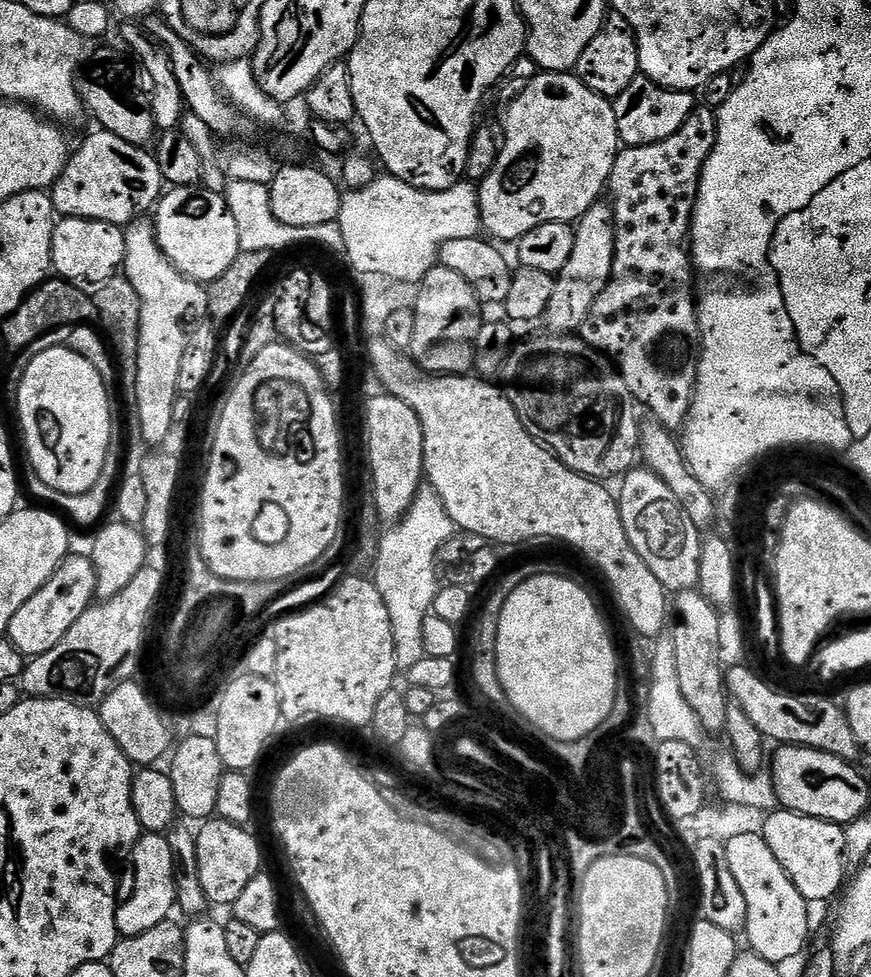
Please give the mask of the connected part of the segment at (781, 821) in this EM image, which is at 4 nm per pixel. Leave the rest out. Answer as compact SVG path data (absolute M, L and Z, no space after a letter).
M773 810L766 815L763 838L766 846L770 846L770 850L774 853L774 858L782 862L782 870L786 870L790 882L798 886L798 894L802 894L804 900L809 902L828 900L836 891L839 893L845 887L844 825L810 817L804 813Z

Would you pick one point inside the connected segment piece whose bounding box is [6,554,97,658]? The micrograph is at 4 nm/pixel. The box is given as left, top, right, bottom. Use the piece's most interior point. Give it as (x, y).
(42, 623)

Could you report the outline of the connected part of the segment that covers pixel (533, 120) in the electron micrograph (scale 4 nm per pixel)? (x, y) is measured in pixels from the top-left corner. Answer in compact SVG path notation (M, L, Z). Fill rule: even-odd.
M541 71L540 76L536 76L516 97L512 100L512 105L508 108L508 121L504 124L504 136L502 132L502 143L499 145L496 153L496 161L490 170L490 174L486 174L486 178L479 181L478 191L480 193L480 227L493 241L512 240L518 242L526 234L530 234L530 230L534 230L543 224L572 224L579 220L582 214L586 214L586 210L590 210L592 204L597 203L601 199L600 195L605 195L608 179L614 170L614 162L616 155L620 153L622 147L620 143L620 135L618 134L618 118L616 117L616 109L613 101L606 96L599 96L594 90L587 88L580 77L572 72L545 72Z

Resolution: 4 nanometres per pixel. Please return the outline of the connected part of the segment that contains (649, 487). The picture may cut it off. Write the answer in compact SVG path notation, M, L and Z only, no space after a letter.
M637 466L625 472L619 484L618 503L626 538L630 538L630 546L634 546L642 562L650 566L650 574L658 578L665 593L695 589L700 583L702 529L690 522L690 514L682 510L682 502L674 498L670 486L650 469Z

